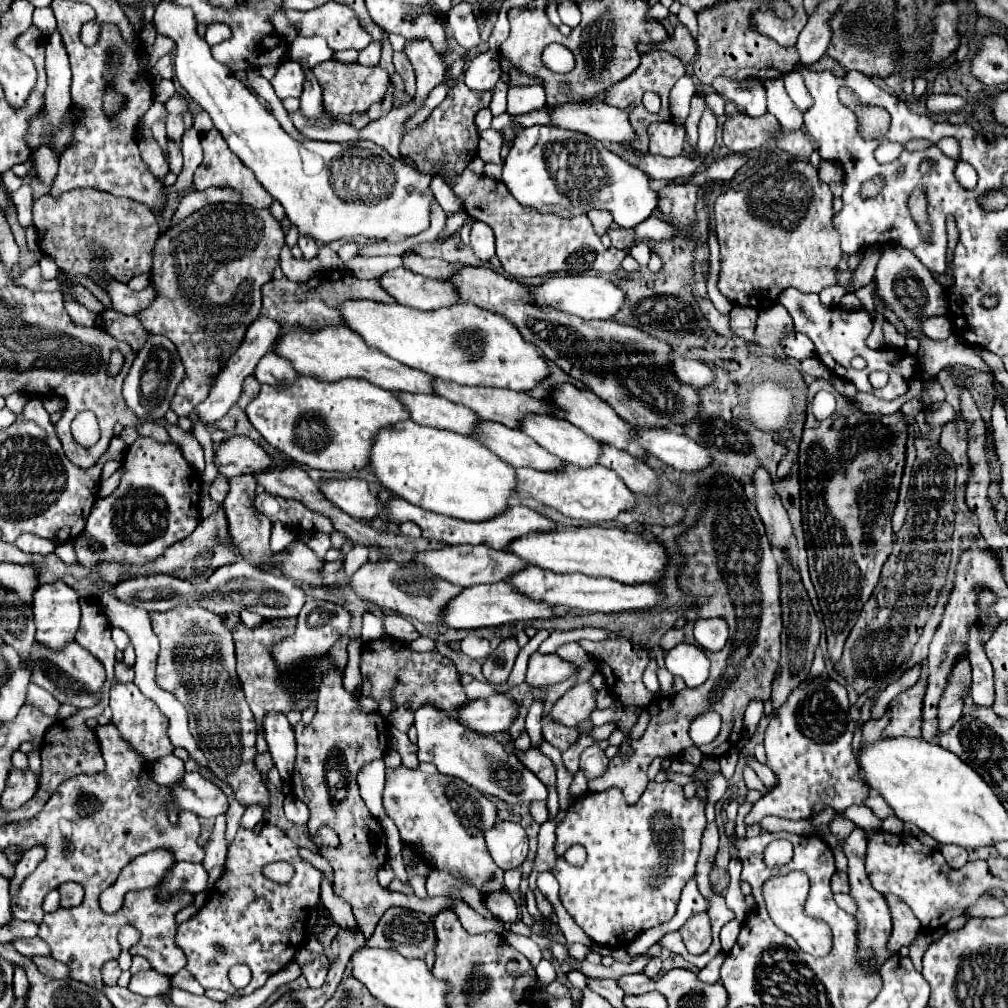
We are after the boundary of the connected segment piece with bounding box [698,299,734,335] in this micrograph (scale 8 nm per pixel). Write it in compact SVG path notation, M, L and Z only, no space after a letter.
M698 299L698 305L702 307L702 313L710 319L710 325L720 333L720 335L734 335L730 331L730 325L728 325L728 319L730 319L730 313L720 313L710 299Z

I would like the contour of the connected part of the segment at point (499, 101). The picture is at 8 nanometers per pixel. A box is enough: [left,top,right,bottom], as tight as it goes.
[490,81,508,115]

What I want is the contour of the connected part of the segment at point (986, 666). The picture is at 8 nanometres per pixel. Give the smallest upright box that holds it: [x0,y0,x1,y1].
[968,627,994,707]

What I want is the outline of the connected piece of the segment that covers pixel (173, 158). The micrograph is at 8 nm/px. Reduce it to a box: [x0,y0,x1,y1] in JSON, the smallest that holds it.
[168,141,182,175]

